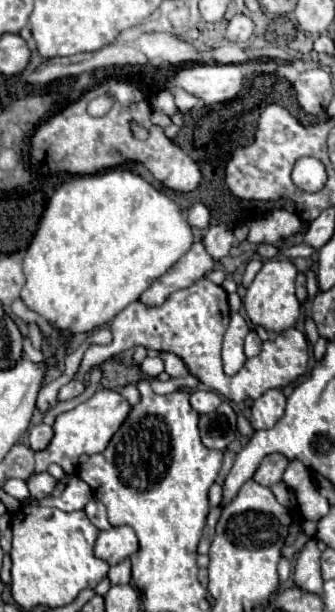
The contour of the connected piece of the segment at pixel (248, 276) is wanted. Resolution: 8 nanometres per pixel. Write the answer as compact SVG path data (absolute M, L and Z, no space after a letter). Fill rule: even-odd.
M251 260L248 262L242 277L242 285L245 288L249 287L249 285L251 284L251 282L254 280L255 276L259 272L257 270L259 270L261 267L262 267L262 263L259 261Z

